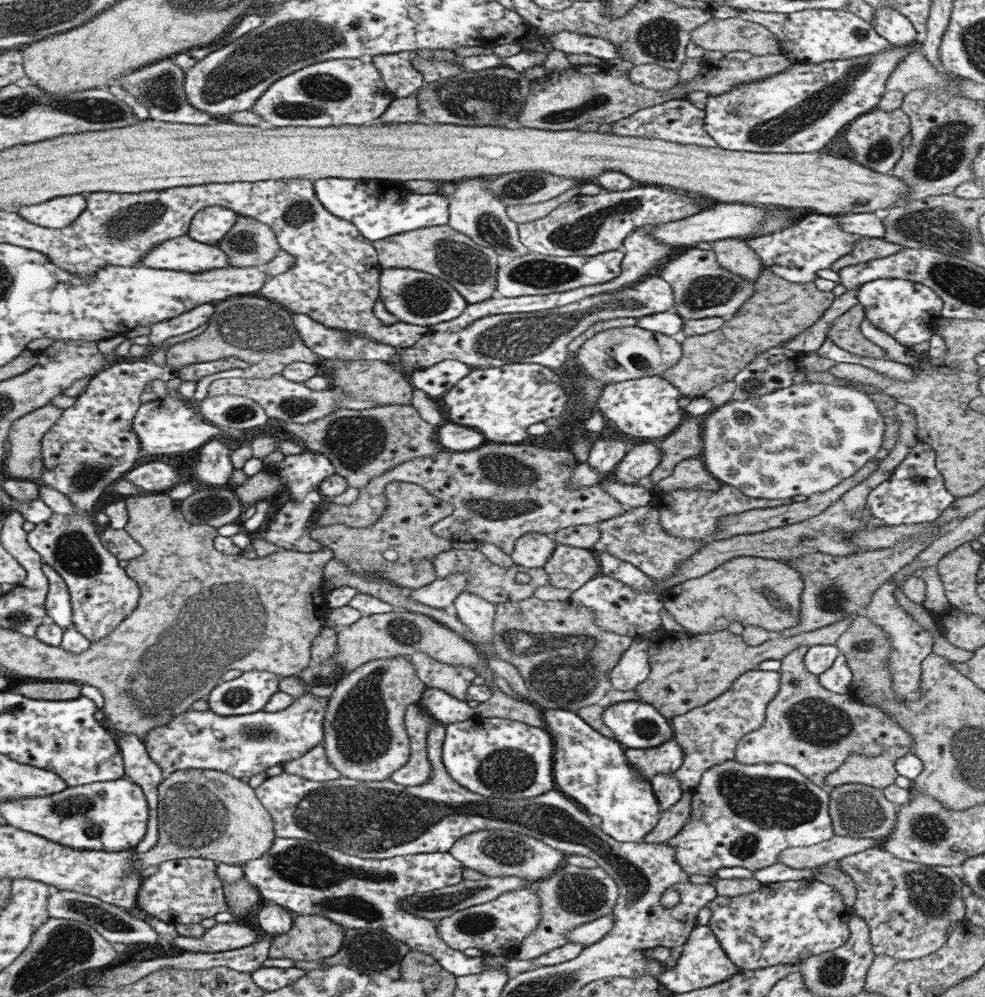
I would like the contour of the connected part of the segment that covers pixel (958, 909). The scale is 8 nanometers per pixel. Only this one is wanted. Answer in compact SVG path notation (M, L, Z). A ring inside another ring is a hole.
M880 846L845 856L838 862L842 873L850 876L857 890L854 914L869 926L875 956L882 954L898 960L914 960L932 955L949 940L954 924L965 919L965 884L949 867L930 867L896 858Z

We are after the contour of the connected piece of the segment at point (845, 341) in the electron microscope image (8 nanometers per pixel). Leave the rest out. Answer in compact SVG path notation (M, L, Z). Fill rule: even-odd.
M858 302L832 323L832 327L826 333L825 340L830 340L842 351L852 353L852 355L890 360L888 353L883 348L878 347L863 336L861 325L864 319L863 304Z

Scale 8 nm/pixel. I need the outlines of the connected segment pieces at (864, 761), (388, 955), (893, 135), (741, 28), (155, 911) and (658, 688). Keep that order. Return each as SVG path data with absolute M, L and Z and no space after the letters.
M896 745L874 756L854 753L834 770L826 775L825 784L837 787L841 784L865 784L882 790L894 785L899 775L895 764L899 758L909 753L908 747Z
M372 928L345 929L345 938L341 950L332 956L323 958L324 966L346 965L354 967L362 974L384 974L392 979L400 978L399 968L402 957L411 949L402 942L395 940L388 933Z
M875 108L858 116L846 127L843 134L852 150L852 160L870 170L886 174L890 173L900 160L904 151L901 145L902 139L910 132L909 116L901 108L888 112Z
M740 17L711 18L691 32L691 41L705 51L728 53L744 50L753 56L781 54L778 37L771 30Z
M194 856L166 860L152 869L137 894L137 908L168 924L198 924L204 918L212 918L218 912L226 912L227 905L223 884L216 874L217 864L213 860Z
M857 615L796 636L773 635L758 646L746 644L742 637L730 633L728 629L701 635L664 630L649 639L649 676L635 691L639 694L640 701L653 705L662 716L670 720L673 716L680 716L720 696L742 673L756 669L757 664L764 660L780 661L790 651L804 644L807 647L834 645Z

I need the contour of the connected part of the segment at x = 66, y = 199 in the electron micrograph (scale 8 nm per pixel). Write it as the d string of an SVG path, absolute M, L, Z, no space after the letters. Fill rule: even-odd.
M64 195L40 204L20 207L16 212L32 224L61 229L78 218L78 215L86 208L86 203L85 195Z

